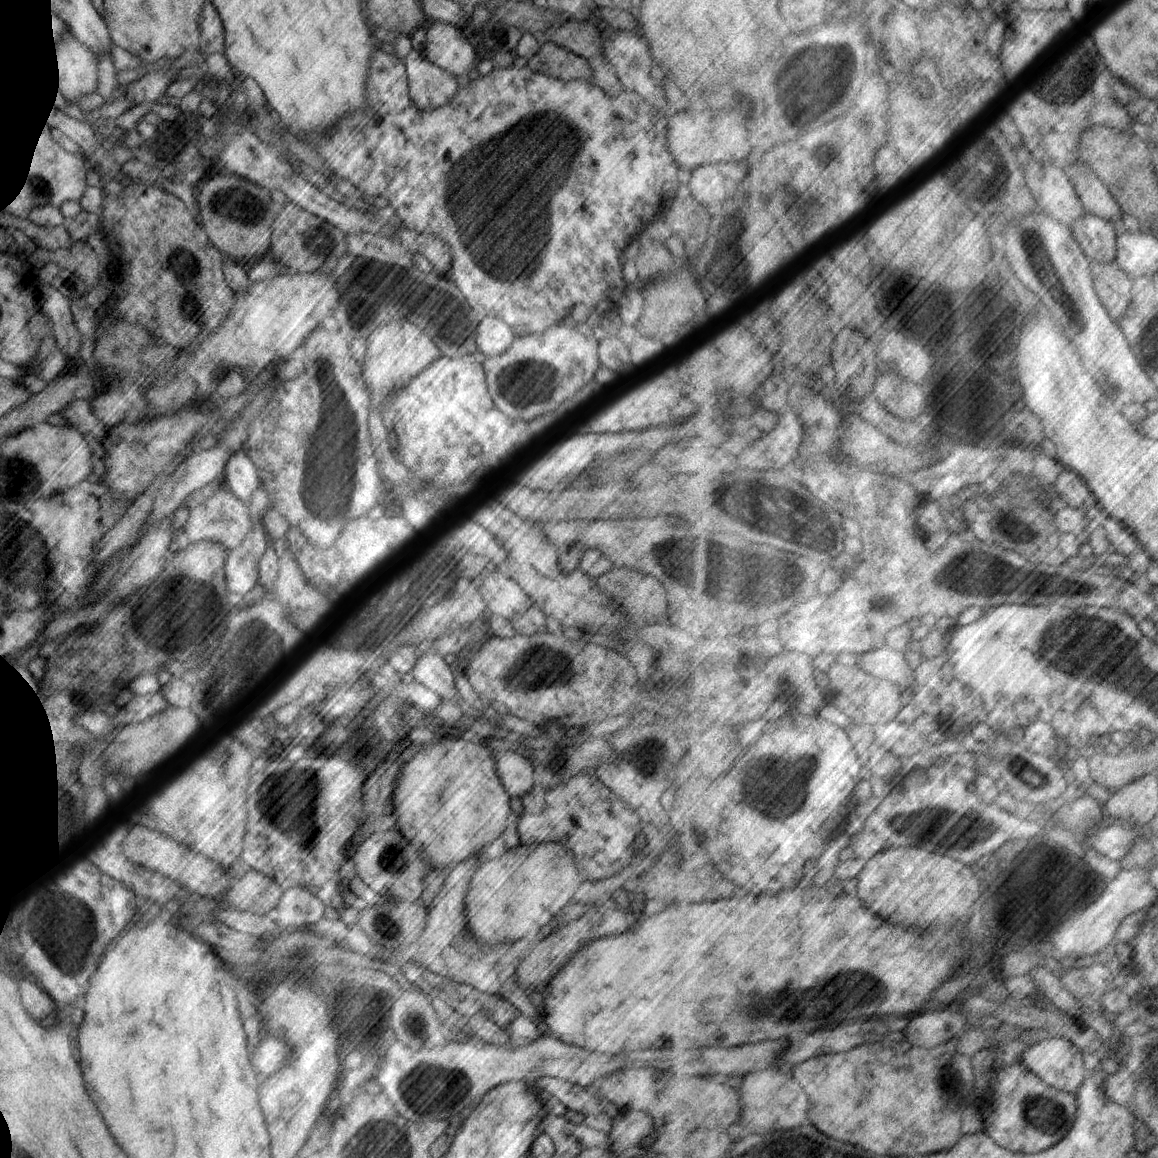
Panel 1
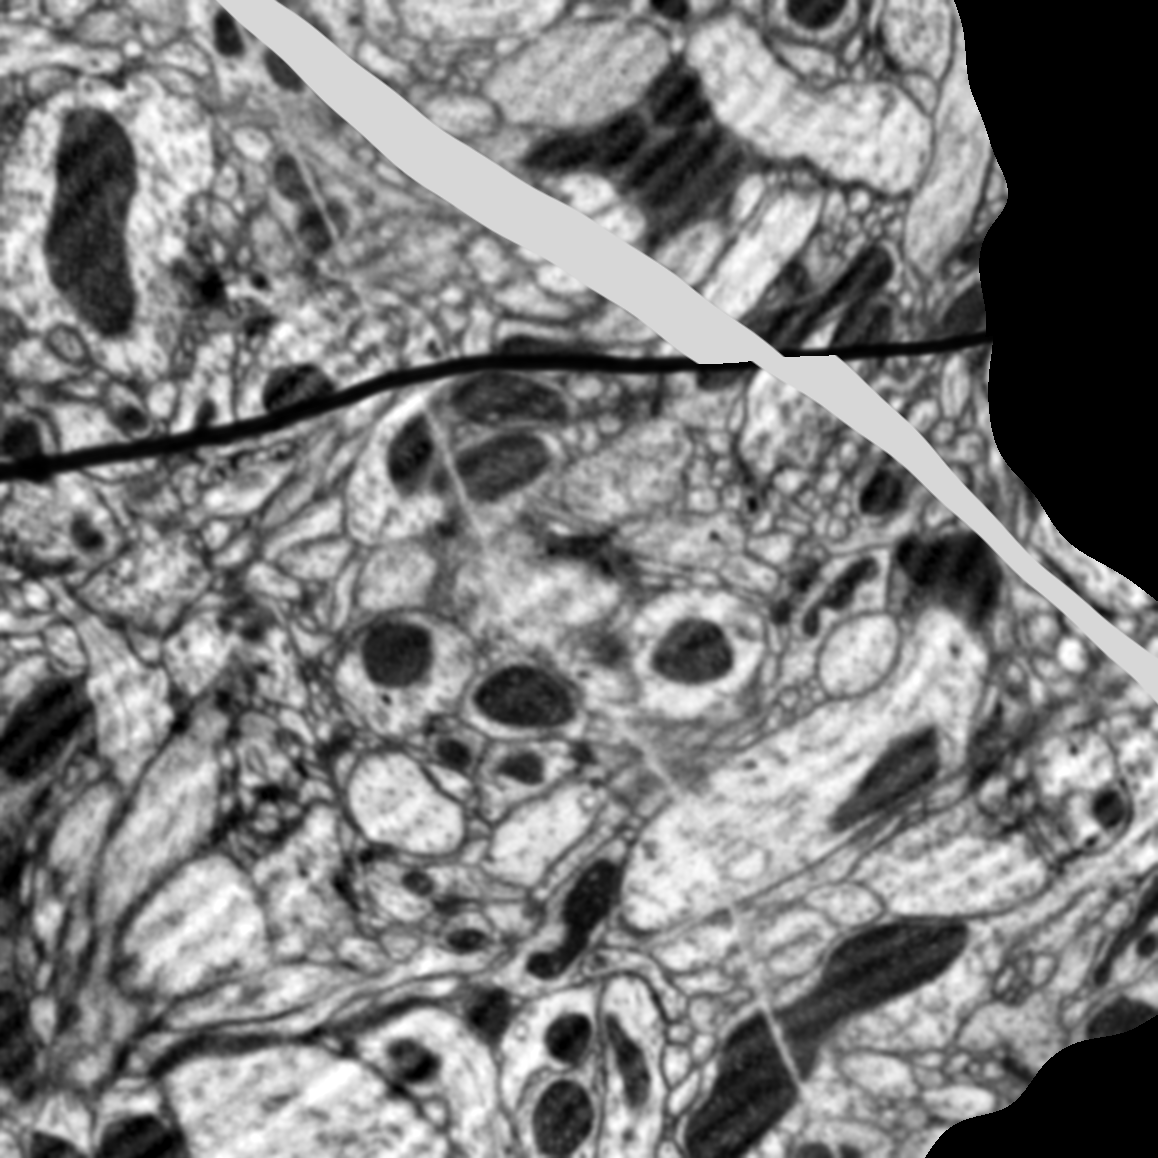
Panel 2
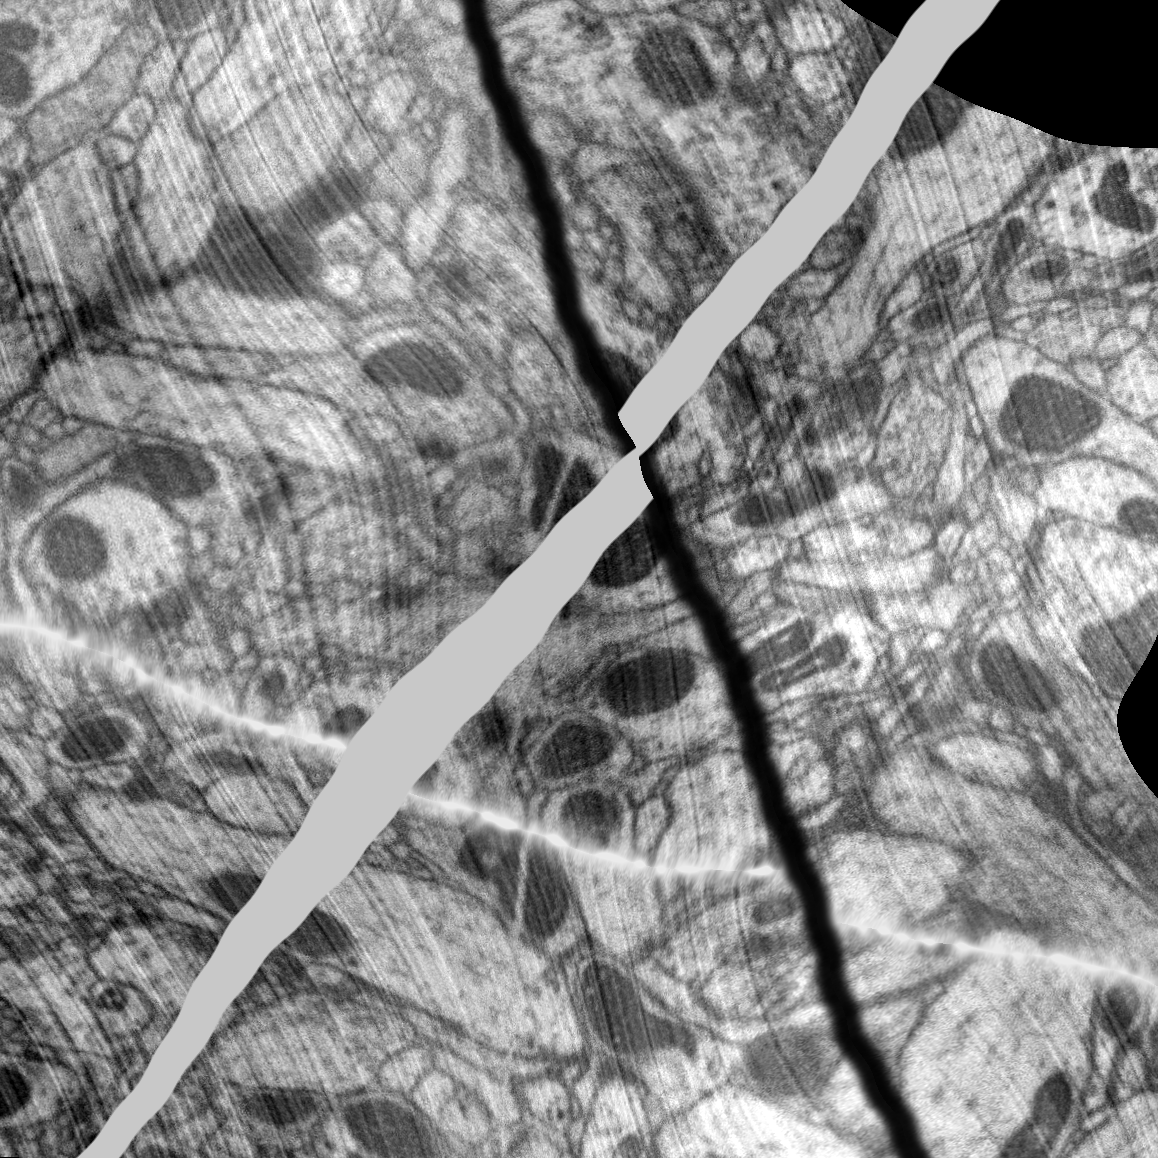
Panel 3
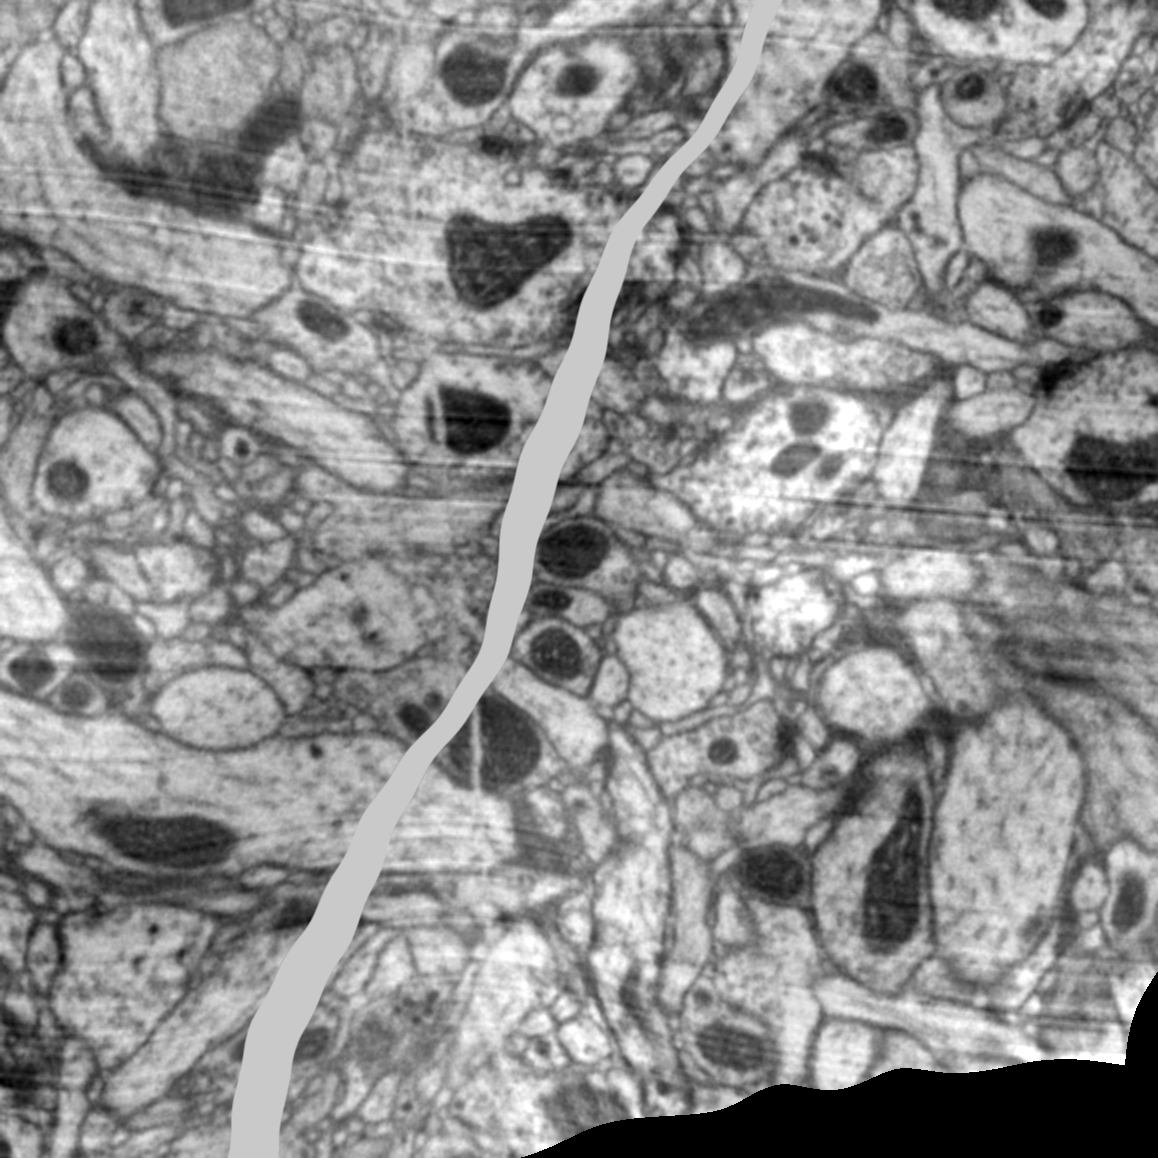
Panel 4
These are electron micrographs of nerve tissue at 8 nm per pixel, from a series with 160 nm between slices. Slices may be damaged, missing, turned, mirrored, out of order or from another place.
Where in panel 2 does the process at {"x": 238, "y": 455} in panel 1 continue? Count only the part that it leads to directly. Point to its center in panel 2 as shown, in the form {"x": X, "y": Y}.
{"x": 34, "y": 595}

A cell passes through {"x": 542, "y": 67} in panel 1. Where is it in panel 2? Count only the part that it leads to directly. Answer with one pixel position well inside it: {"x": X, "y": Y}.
{"x": 42, "y": 83}

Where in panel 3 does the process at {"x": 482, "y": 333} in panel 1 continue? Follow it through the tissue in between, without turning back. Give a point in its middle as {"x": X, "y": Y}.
{"x": 758, "y": 341}

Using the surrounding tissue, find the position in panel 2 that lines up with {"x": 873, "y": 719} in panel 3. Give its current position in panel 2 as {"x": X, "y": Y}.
{"x": 188, "y": 723}

